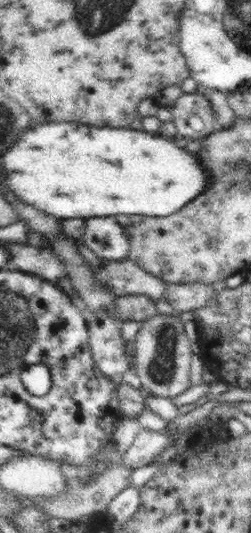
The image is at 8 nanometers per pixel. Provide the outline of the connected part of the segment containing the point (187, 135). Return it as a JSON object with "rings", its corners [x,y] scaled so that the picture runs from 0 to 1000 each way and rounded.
{"rings":[[[729,173],[681,205],[705,253],[733,265],[789,266],[884,240],[833,186],[801,173]]]}

